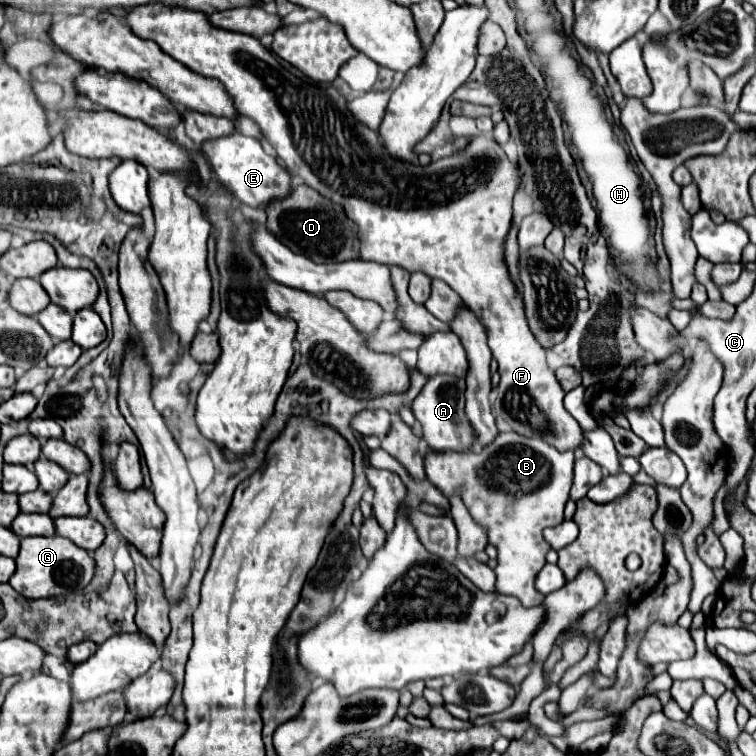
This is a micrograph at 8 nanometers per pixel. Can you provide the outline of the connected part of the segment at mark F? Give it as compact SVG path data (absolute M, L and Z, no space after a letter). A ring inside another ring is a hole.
M162 1L126 9L124 21L140 39L156 41L162 51L184 63L188 69L204 77L218 77L232 95L236 109L262 127L264 139L276 149L278 157L284 159L286 169L300 175L308 187L344 207L346 215L358 225L362 259L384 265L400 265L410 273L424 271L432 279L442 279L466 301L472 311L476 311L478 319L484 321L492 357L498 361L500 385L494 399L496 417L504 419L512 431L524 437L544 439L558 451L574 451L580 447L584 441L584 431L562 405L562 387L546 363L546 351L540 347L540 343L536 343L536 337L526 323L522 295L510 281L506 267L504 241L512 227L512 199L520 187L522 175L518 163L506 157L504 149L494 141L494 137L476 135L464 149L454 151L450 157L432 161L428 167L400 163L384 151L382 139L376 131L368 129L350 115L346 99L334 87L306 83L292 77L284 67L276 67L276 57L270 49L262 47L256 37L212 27L202 11L164 7Z

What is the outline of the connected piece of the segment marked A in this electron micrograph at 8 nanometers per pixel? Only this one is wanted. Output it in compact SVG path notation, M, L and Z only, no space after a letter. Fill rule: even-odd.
M434 375L412 403L412 413L422 425L422 439L432 451L468 451L476 443L476 433L464 413L466 381L452 375Z

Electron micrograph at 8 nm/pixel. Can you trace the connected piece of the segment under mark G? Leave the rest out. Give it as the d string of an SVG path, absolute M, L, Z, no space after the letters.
M60 535L54 537L24 537L20 543L20 555L16 557L16 573L10 579L10 585L28 599L40 597L58 597L66 595L68 589L76 591L86 587L94 577L96 563L88 551L76 547L70 539Z

